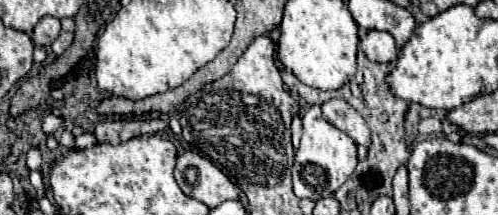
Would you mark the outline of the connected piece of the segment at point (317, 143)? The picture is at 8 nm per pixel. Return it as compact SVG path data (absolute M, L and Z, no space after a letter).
M312 105L306 115L302 117L302 141L296 151L296 159L292 165L292 181L294 181L294 193L300 199L324 199L332 197L334 191L352 175L358 157L356 157L356 143L336 129L334 125L326 123L322 119L320 105Z

